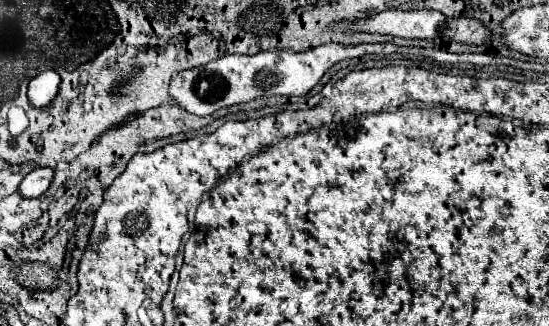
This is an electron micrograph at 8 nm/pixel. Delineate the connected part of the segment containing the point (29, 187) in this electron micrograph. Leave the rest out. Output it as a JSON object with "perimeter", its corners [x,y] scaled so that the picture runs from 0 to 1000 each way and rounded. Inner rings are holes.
{"perimeter":[[[91,515],[58,521],[36,564],[36,601],[44,601],[44,607],[73,607],[87,583],[87,571],[95,558],[95,540],[98,540],[98,528]]]}

